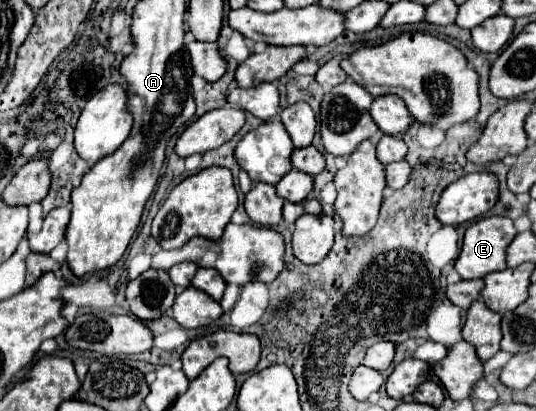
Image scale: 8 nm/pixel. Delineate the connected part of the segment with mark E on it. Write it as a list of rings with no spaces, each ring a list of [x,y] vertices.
[[[485,217],[473,223],[463,237],[463,247],[461,253],[455,261],[455,271],[461,275],[461,279],[481,279],[491,271],[501,271],[505,269],[505,249],[517,235],[513,221],[507,217]]]

